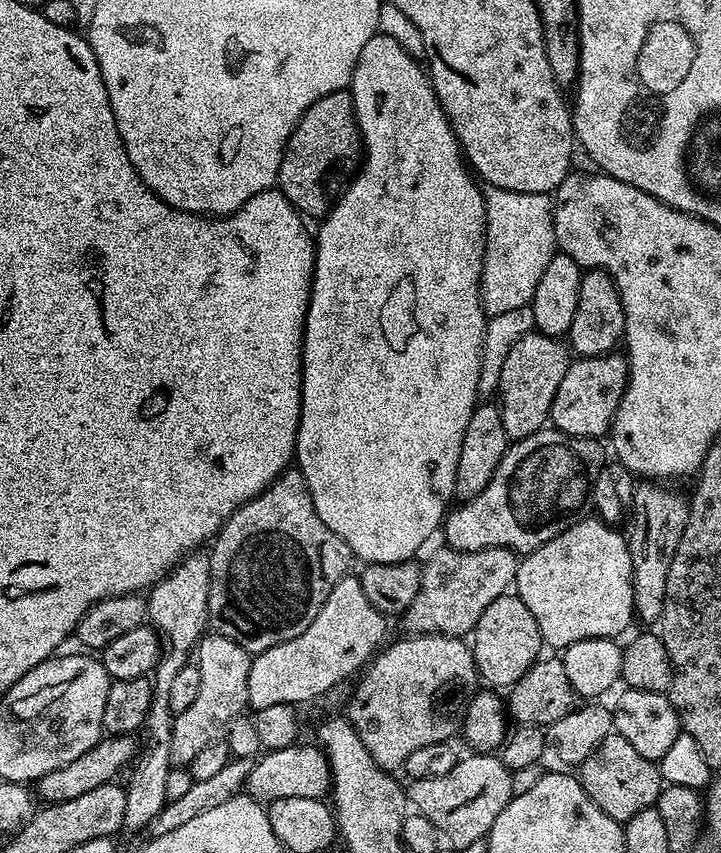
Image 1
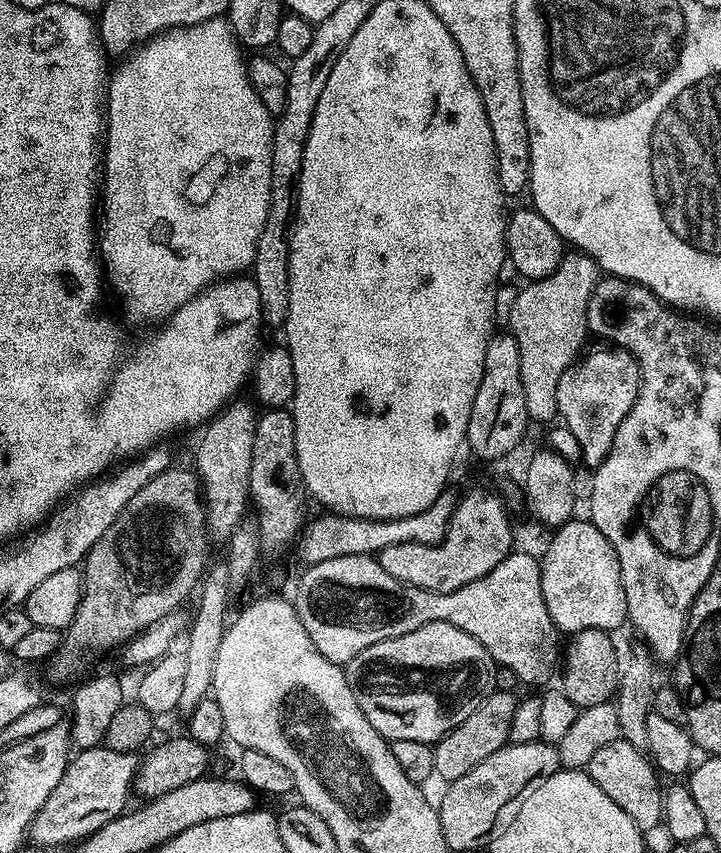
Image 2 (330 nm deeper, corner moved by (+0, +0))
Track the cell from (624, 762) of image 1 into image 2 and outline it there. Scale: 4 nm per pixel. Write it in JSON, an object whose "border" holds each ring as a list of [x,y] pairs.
{"border":[[[615,740],[610,742],[610,746],[602,746],[602,750],[594,753],[594,758],[590,758],[586,771],[588,777],[598,786],[598,790],[602,790],[606,798],[612,799],[641,832],[648,834],[651,833],[651,828],[661,827],[664,818],[661,777],[656,765],[641,749],[630,746],[630,742],[625,740]]]}

